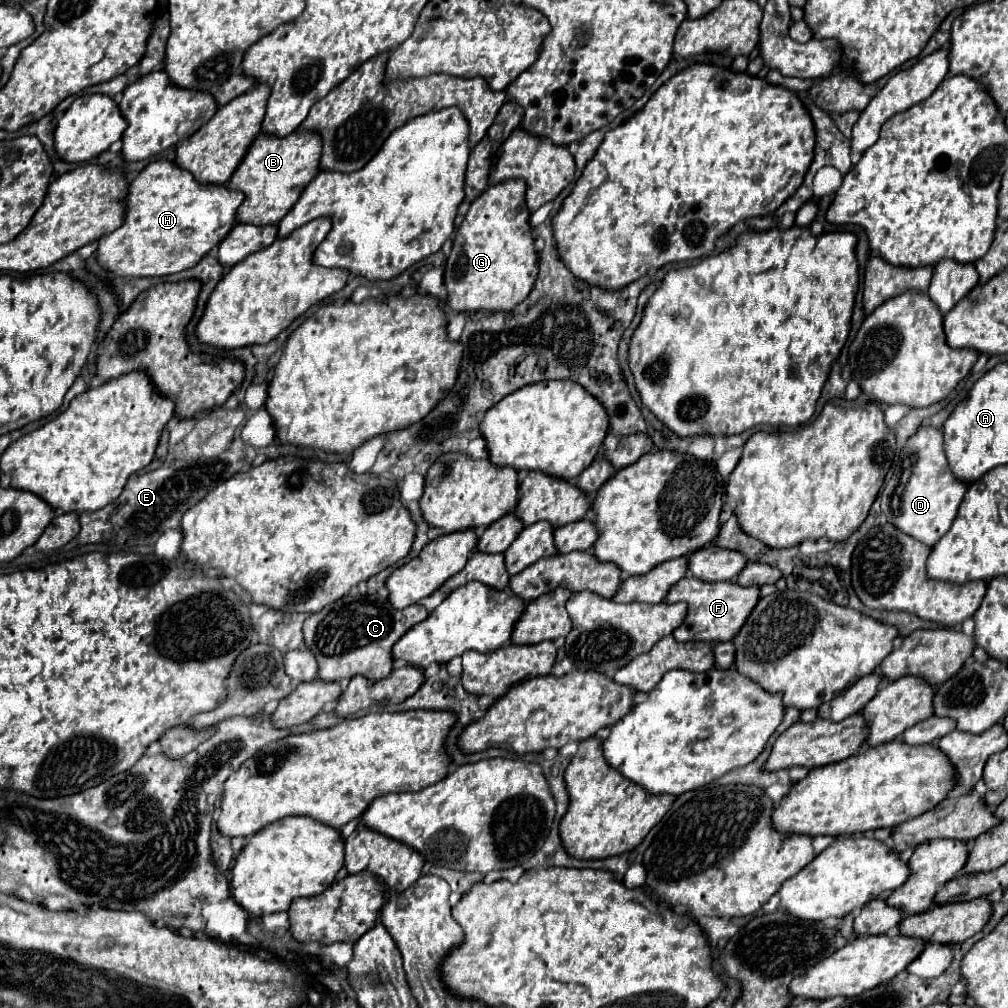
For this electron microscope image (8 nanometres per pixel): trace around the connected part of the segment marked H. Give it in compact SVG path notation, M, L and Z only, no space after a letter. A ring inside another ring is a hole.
M170 160L150 162L128 186L124 224L98 240L98 264L122 278L168 276L188 270L230 232L242 200L242 192L232 192L224 184L198 184L190 172L180 170Z

